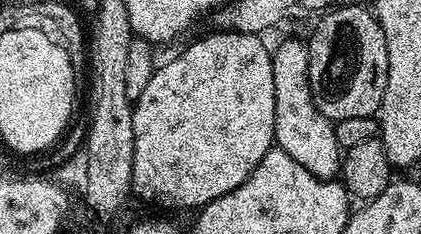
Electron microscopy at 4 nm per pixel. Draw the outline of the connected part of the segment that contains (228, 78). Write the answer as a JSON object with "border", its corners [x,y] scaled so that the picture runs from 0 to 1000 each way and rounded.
{"border":[[[499,132],[492,158],[480,158],[473,175],[461,175],[444,201],[435,226],[423,226],[406,252],[397,278],[378,274],[368,291],[359,338],[352,346],[352,372],[344,372],[342,397],[333,406],[328,432],[316,436],[318,487],[314,491],[314,577],[318,581],[318,675],[314,679],[314,825],[321,846],[330,842],[337,859],[368,859],[375,876],[387,876],[394,893],[454,893],[468,902],[480,880],[492,876],[499,859],[523,850],[523,833],[542,833],[542,816],[551,816],[561,799],[570,799],[570,782],[580,782],[599,748],[599,731],[618,697],[618,679],[627,679],[627,662],[653,615],[651,594],[651,376],[646,372],[646,226],[622,179],[620,154],[599,141],[561,141],[553,132]]]}

